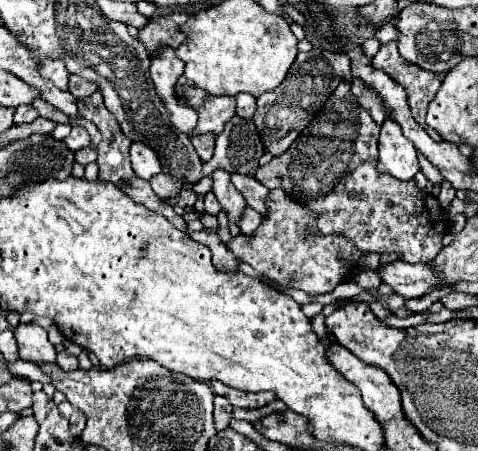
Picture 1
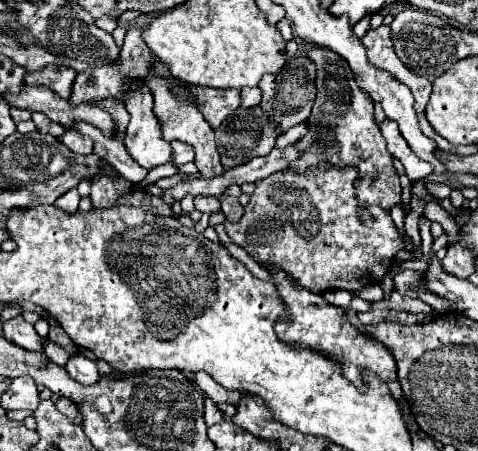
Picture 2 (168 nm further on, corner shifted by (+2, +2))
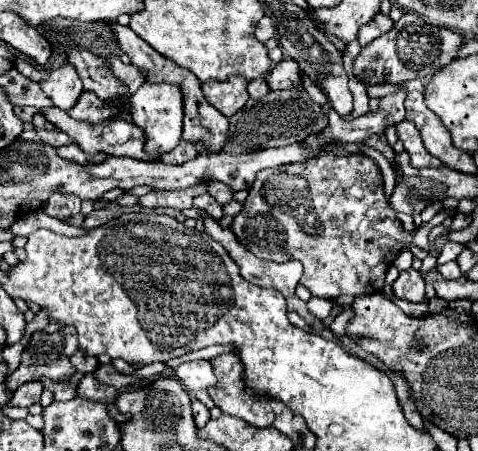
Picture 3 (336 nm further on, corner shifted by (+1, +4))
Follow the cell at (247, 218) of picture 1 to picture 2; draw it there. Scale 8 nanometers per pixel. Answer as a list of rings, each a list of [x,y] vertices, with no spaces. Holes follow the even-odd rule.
[[[220,196],[222,200],[222,212],[228,222],[238,222],[240,216],[244,216],[244,206],[234,196]]]

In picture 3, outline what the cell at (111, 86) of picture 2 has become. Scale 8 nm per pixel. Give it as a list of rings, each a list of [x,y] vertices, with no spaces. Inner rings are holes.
[[[83,92],[77,106],[73,106],[67,114],[75,120],[81,122],[89,122],[89,124],[99,124],[105,118],[111,118],[115,114],[115,104],[105,104],[103,100],[99,100],[93,92]]]

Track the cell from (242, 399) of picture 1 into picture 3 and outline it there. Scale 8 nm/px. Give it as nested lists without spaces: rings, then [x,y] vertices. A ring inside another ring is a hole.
[[[197,360],[197,362],[183,362],[173,368],[173,376],[185,386],[187,392],[195,390],[209,390],[213,386],[213,368],[209,366],[207,360]]]

